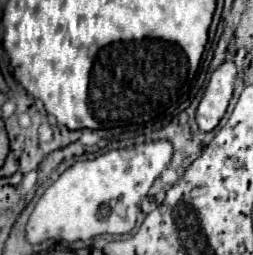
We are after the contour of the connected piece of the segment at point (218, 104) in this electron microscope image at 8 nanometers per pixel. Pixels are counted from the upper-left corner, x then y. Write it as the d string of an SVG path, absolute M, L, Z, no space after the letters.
M222 62L210 76L210 82L206 86L206 92L198 104L196 110L196 122L202 132L210 132L218 126L220 118L224 116L228 102L232 98L234 90L234 76L236 76L236 64L234 62Z

